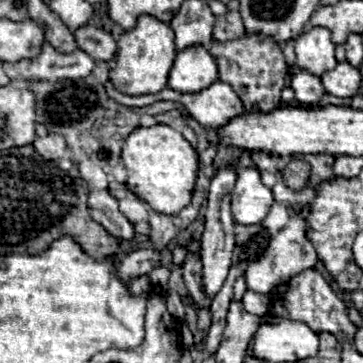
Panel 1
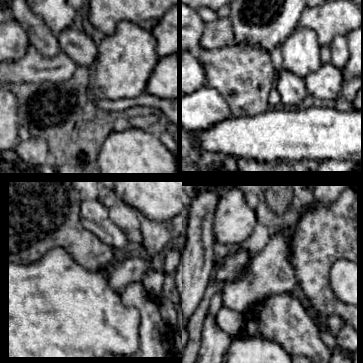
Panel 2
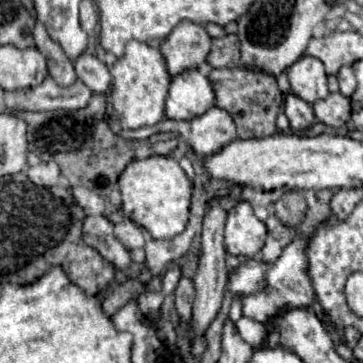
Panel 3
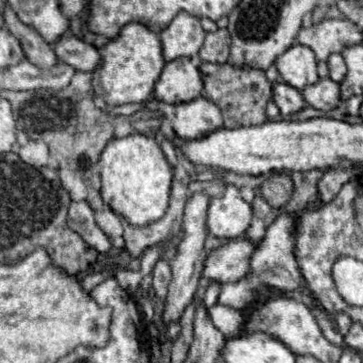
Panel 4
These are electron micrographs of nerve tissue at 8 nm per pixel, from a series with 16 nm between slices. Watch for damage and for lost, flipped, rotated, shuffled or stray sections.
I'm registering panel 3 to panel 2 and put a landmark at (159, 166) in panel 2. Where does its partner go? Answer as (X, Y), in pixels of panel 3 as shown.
(178, 191)

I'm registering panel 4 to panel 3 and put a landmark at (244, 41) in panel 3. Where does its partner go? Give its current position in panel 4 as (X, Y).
(233, 36)

